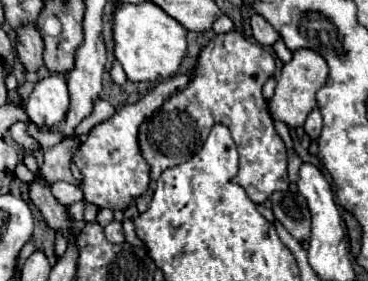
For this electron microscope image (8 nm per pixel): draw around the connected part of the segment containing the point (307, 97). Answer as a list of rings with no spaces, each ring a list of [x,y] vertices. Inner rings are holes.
[[[313,50],[293,52],[293,60],[283,66],[283,72],[281,72],[279,82],[277,82],[275,94],[269,100],[269,112],[271,112],[273,120],[279,120],[279,122],[287,124],[289,128],[303,126],[307,114],[317,106],[315,92],[325,84],[327,72],[329,72],[327,62],[317,52],[313,52]]]

